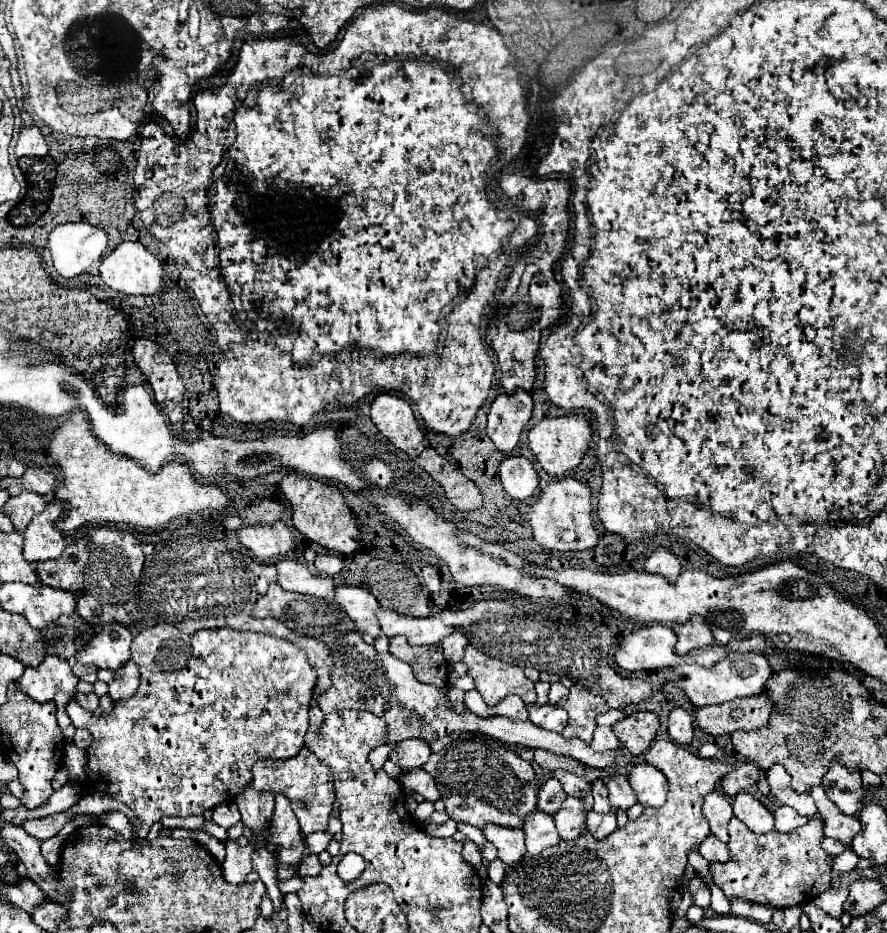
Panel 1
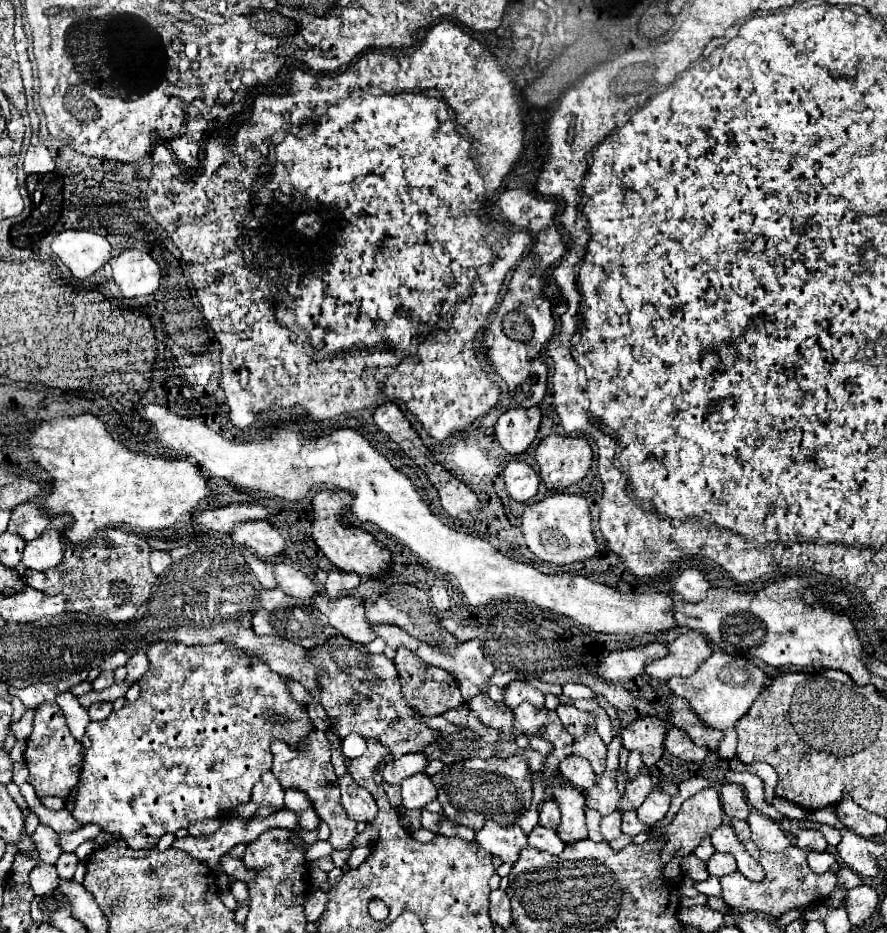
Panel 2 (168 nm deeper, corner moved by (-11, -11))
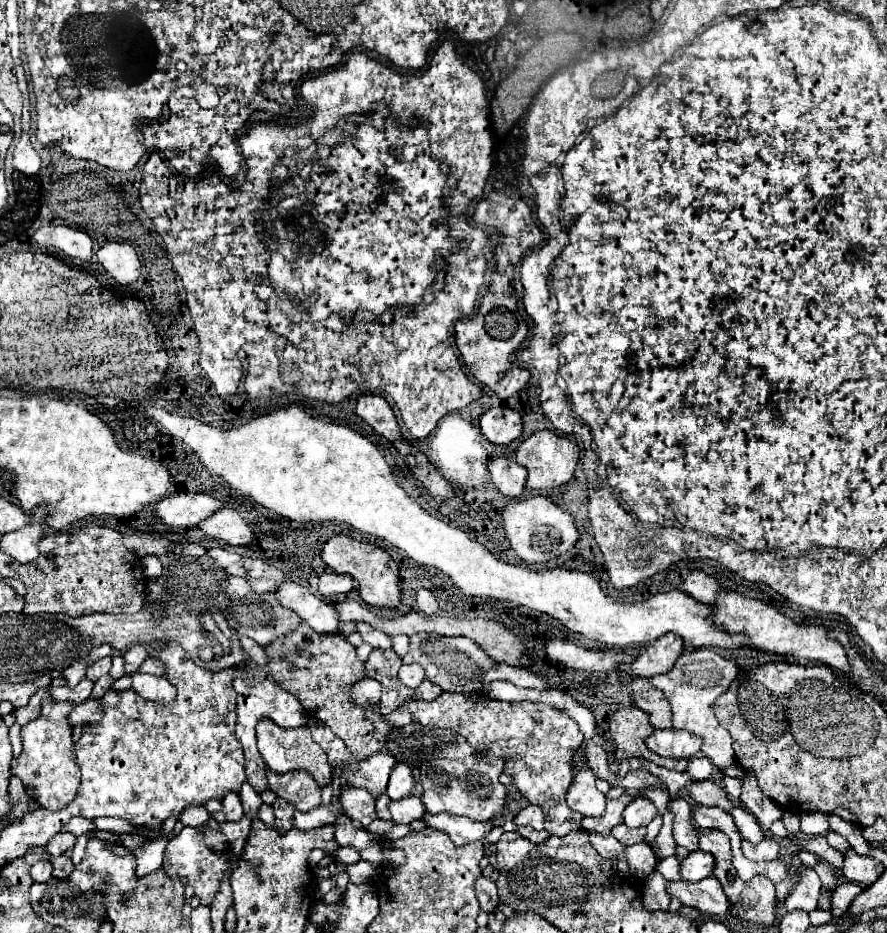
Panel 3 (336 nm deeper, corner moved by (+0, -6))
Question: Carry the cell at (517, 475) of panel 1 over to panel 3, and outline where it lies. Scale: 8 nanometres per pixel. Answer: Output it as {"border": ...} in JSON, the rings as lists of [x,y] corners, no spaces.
{"border":[[[498,457],[490,463],[490,475],[492,475],[492,483],[494,487],[508,495],[508,497],[518,497],[524,493],[524,485],[526,485],[526,467],[518,465],[514,459],[508,457]]]}

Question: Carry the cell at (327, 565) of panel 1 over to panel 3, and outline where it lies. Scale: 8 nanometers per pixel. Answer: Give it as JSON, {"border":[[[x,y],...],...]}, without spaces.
{"border":[[[322,573],[320,575],[318,591],[324,599],[342,597],[342,595],[350,593],[352,589],[356,589],[356,581],[350,575],[340,575],[340,573]]]}

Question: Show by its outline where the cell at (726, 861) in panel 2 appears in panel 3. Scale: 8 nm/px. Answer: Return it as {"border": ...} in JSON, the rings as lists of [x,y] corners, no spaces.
{"border":[[[692,851],[680,865],[680,873],[682,873],[682,879],[688,881],[688,883],[696,883],[704,877],[710,877],[714,871],[714,859],[710,853],[704,853],[704,851]]]}

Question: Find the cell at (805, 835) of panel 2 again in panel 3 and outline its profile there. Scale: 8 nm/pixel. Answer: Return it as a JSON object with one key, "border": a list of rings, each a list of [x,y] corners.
{"border":[[[814,835],[814,837],[794,837],[794,843],[800,851],[808,851],[828,863],[832,863],[836,869],[842,867],[842,853],[832,849],[826,839],[822,835]]]}

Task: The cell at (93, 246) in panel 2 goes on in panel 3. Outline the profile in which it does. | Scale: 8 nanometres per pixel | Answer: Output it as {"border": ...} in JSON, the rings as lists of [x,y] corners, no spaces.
{"border":[[[66,225],[40,227],[34,233],[34,239],[36,239],[36,243],[54,247],[56,251],[60,251],[76,261],[82,261],[82,263],[92,257],[92,239],[86,233],[66,227]]]}

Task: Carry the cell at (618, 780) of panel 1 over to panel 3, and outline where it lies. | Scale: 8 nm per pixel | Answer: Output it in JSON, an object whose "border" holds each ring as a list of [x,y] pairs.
{"border":[[[620,823],[616,829],[612,829],[612,835],[622,843],[622,845],[632,845],[632,843],[640,843],[646,835],[646,829],[644,827],[638,827],[638,829],[630,829],[630,827],[624,827],[624,823]]]}

